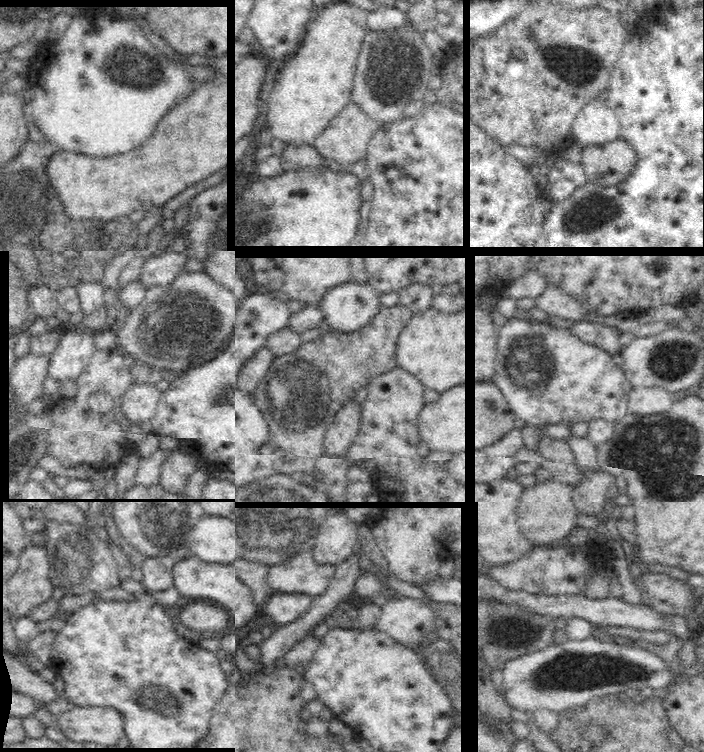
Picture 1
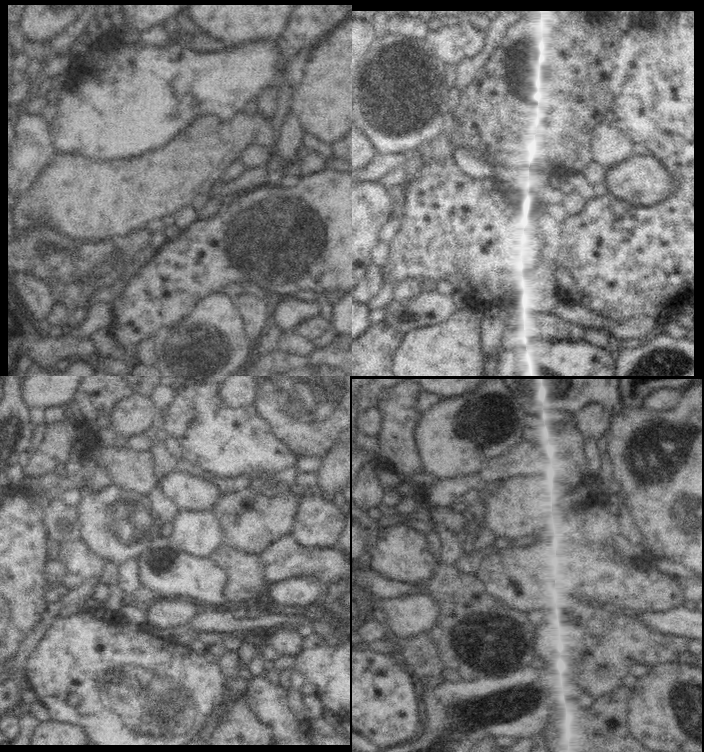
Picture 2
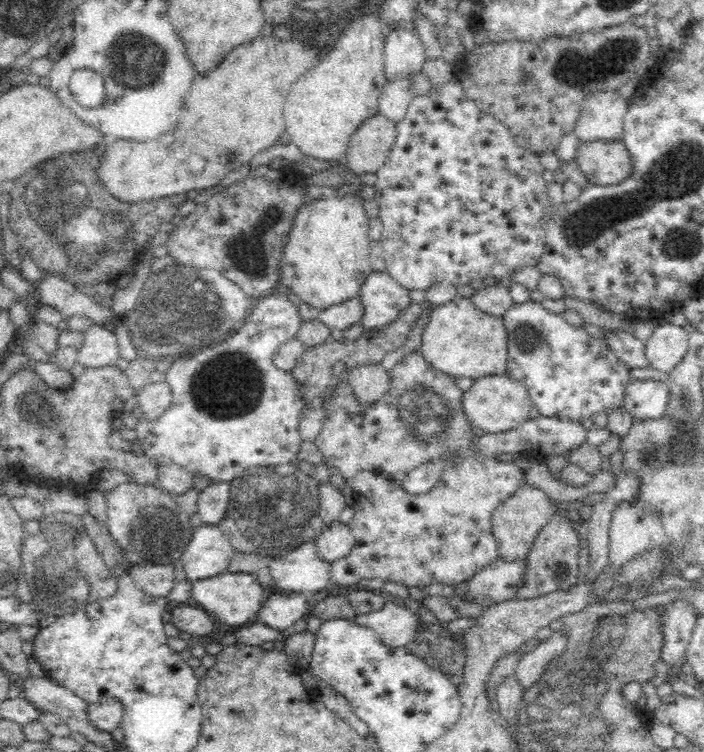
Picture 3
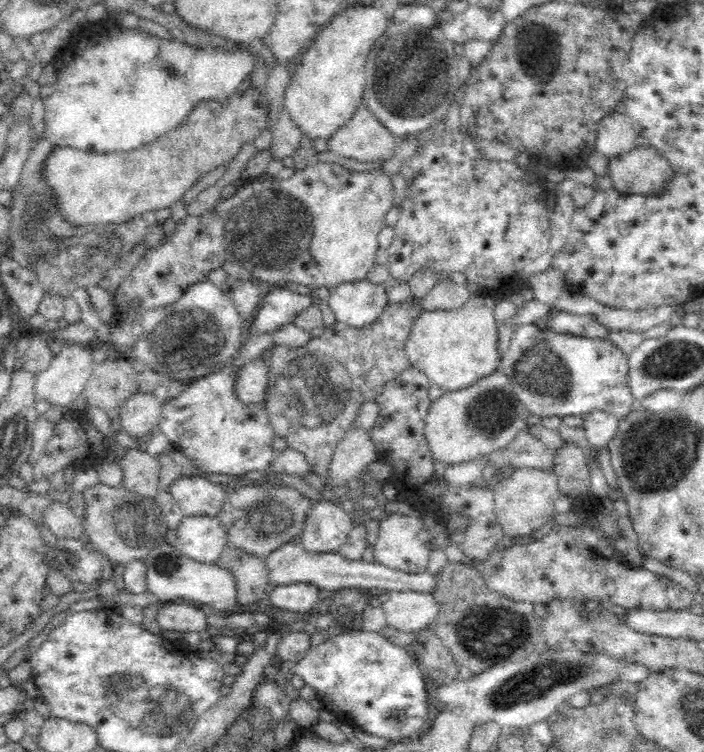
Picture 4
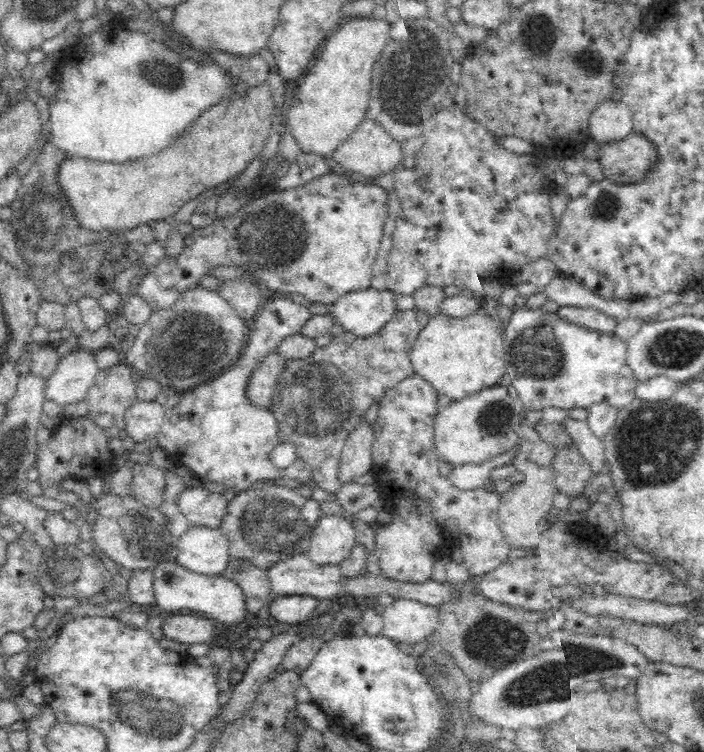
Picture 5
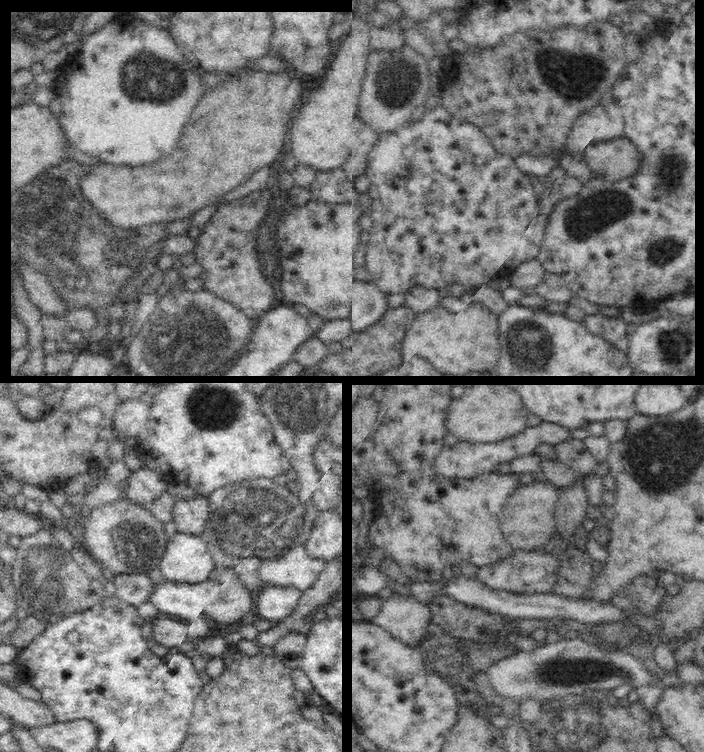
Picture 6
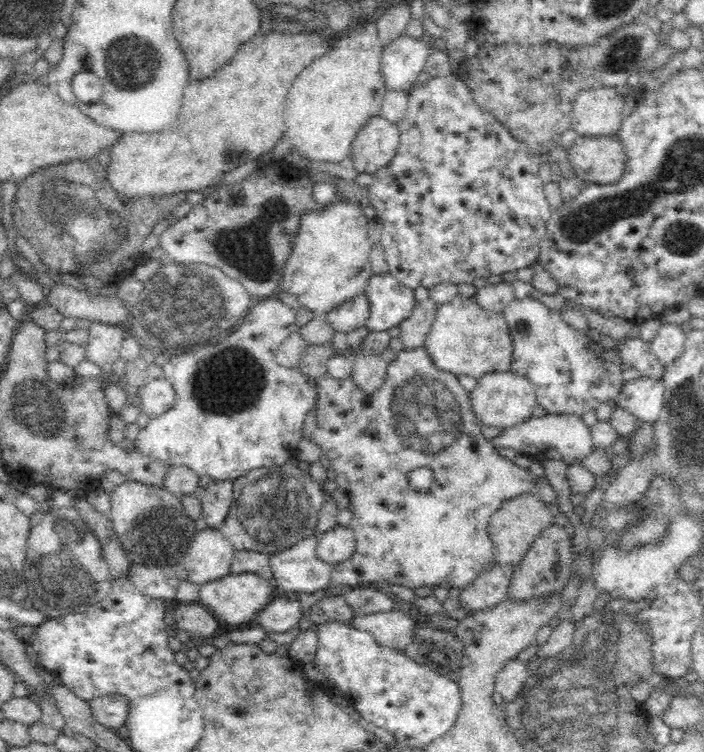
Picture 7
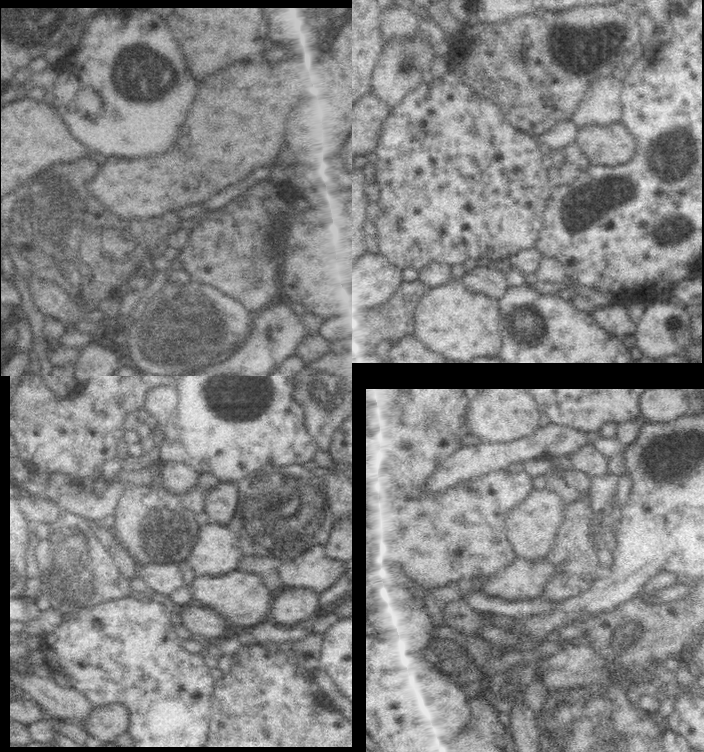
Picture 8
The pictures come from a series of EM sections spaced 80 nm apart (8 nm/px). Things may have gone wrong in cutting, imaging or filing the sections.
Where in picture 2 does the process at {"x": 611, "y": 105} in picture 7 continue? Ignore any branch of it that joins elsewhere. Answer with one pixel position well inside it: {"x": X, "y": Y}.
{"x": 610, "y": 148}

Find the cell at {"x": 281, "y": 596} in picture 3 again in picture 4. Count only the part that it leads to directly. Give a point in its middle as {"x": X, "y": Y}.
{"x": 298, "y": 597}

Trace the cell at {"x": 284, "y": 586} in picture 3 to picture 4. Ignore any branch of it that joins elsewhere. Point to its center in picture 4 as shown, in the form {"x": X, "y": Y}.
{"x": 292, "y": 564}

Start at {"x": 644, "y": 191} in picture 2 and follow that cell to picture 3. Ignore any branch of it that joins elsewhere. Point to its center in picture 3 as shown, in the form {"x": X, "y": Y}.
{"x": 605, "y": 163}

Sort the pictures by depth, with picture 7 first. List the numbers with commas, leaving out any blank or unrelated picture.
7, 3, 8, 6, 1, 5, 4, 2

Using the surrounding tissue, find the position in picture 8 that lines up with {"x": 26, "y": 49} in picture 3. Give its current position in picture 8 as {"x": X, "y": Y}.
{"x": 28, "y": 63}

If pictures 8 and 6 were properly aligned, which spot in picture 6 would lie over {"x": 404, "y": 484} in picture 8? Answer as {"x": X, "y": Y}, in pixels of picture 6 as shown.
{"x": 396, "y": 481}

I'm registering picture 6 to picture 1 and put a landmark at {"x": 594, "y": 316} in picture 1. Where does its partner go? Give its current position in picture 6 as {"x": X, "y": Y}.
{"x": 596, "y": 306}

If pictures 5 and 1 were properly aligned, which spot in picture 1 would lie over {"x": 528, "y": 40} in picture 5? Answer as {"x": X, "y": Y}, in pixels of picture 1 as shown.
{"x": 516, "y": 45}

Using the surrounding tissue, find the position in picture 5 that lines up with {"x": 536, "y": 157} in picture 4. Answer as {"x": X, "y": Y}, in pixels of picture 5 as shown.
{"x": 534, "y": 147}

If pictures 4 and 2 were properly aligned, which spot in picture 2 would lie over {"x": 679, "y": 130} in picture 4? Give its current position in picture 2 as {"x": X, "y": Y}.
{"x": 668, "y": 136}

